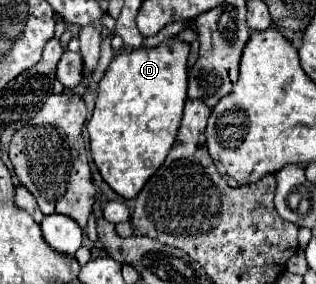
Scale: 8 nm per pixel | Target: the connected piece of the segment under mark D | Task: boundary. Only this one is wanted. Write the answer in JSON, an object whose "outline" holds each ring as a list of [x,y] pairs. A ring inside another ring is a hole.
{"outline":[[[168,37],[158,47],[150,49],[140,47],[132,51],[122,51],[112,59],[110,67],[106,69],[104,77],[98,83],[96,107],[90,121],[86,123],[90,137],[90,153],[102,179],[124,199],[134,199],[138,195],[138,191],[152,177],[152,173],[164,163],[164,157],[168,155],[168,149],[174,143],[186,101],[188,53],[190,43],[180,41],[178,37]]]}

